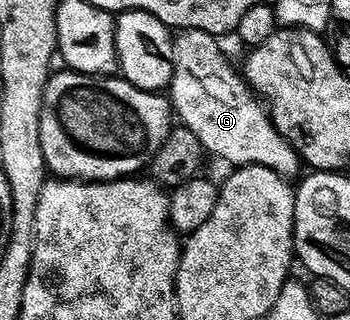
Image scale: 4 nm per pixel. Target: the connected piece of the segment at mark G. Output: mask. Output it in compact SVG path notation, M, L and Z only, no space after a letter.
M183 28L174 36L174 74L168 99L180 124L199 139L209 155L211 152L227 160L230 166L268 166L268 170L276 170L281 176L297 177L300 169L297 150L276 130L269 111L251 92L243 73L226 60L227 53L220 50L217 39L204 30Z

